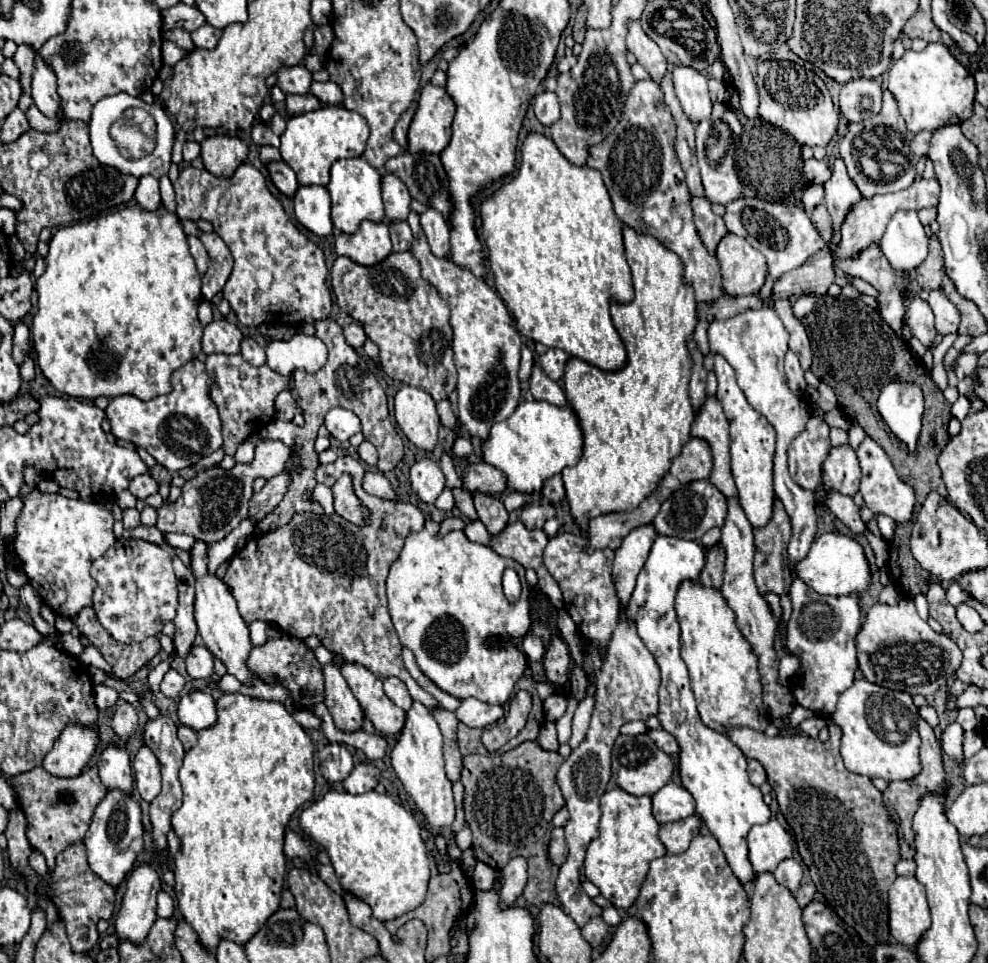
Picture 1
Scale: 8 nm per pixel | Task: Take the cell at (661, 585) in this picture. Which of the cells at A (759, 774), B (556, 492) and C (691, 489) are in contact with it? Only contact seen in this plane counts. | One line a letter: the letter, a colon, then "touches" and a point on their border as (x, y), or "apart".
A: touches (749, 777)
B: apart
C: touches (679, 537)

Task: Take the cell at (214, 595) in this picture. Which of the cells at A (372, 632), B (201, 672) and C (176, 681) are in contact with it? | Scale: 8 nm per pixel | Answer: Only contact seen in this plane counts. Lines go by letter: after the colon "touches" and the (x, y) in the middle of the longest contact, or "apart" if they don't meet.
A: touches (235, 602)
B: touches (209, 651)
C: apart

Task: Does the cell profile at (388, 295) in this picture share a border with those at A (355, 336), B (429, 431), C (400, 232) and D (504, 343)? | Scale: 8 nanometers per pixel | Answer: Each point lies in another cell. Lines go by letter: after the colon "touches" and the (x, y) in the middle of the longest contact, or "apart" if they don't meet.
A: touches (362, 327)
B: touches (421, 390)
C: touches (401, 252)
D: touches (449, 313)

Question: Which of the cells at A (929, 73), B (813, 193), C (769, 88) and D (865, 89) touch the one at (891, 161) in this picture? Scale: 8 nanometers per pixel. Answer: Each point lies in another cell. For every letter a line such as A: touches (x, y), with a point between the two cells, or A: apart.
A: touches (901, 113)
B: apart
C: apart
D: touches (879, 109)

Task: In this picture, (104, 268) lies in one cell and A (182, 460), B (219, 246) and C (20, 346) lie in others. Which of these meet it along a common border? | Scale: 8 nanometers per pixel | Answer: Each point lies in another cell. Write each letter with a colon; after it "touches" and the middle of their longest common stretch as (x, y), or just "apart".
A: touches (159, 395)
B: touches (200, 287)
C: touches (30, 338)

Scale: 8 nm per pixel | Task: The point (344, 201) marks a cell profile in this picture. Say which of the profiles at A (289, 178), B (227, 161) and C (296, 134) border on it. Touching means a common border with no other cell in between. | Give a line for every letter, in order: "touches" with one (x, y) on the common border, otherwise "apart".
A: apart
B: apart
C: touches (337, 160)

